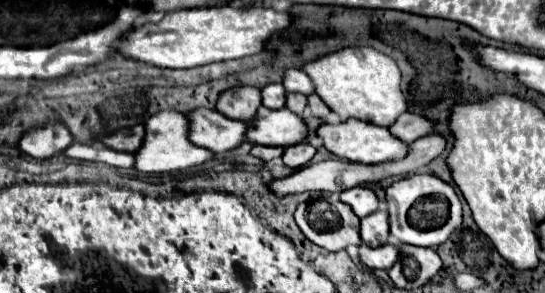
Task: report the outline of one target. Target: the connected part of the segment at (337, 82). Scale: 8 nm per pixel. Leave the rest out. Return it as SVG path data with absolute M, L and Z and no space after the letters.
M344 47L340 51L318 57L302 65L304 73L312 79L316 95L340 119L364 119L374 125L388 127L396 115L406 111L406 99L400 91L400 71L394 59L372 47Z

